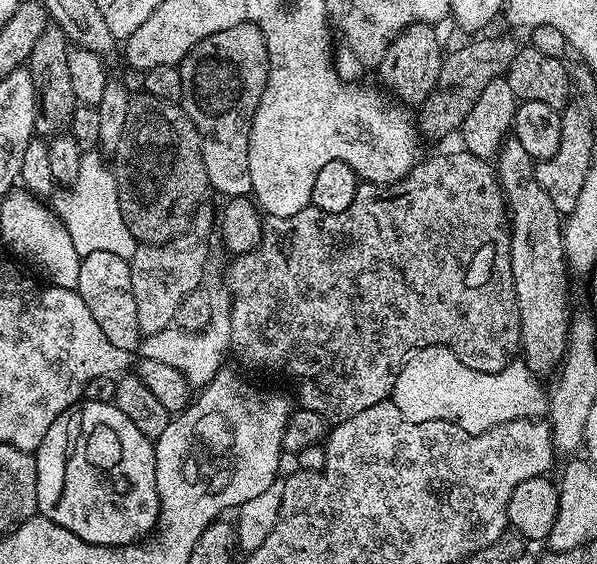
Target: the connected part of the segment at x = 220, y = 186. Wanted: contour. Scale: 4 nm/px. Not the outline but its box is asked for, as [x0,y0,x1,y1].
[179,23,269,199]

